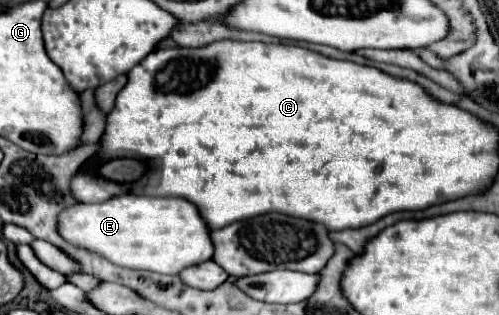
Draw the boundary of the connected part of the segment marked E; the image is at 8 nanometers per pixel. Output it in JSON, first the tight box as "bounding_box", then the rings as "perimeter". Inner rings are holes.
{"bounding_box":[59,196,213,274],"perimeter":[[[115,196],[99,204],[75,204],[59,214],[59,234],[75,248],[87,248],[113,264],[131,270],[179,274],[183,268],[213,256],[209,228],[199,210],[183,198]]]}

